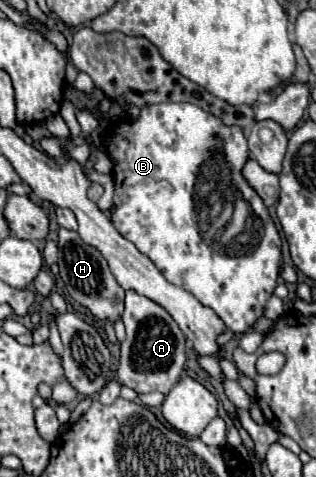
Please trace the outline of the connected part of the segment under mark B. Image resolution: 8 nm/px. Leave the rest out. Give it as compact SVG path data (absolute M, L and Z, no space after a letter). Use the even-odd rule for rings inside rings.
M155 104L155 106L145 106L141 110L139 120L133 122L121 122L115 128L115 134L111 134L107 138L107 152L111 156L113 164L113 182L115 182L115 196L113 196L113 210L111 210L111 222L115 224L115 228L119 230L121 236L125 236L129 242L133 242L139 252L143 252L159 270L161 274L175 286L191 292L201 304L213 308L223 322L227 324L227 328L231 332L247 332L261 316L263 316L263 304L271 298L275 286L277 286L277 276L279 276L279 266L281 266L281 236L273 224L273 218L269 216L269 210L265 208L263 200L259 198L259 194L243 180L241 176L241 168L249 158L249 148L247 148L247 138L243 136L241 128L237 126L225 126L219 118L215 118L213 114L201 110L195 104ZM215 160L215 210L195 210L195 182L199 176L199 170L205 162Z

